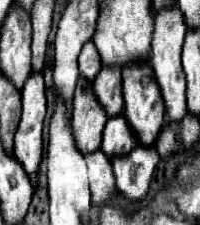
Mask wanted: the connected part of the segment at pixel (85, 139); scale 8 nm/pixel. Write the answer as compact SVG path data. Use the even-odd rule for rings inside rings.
M80 76L72 98L72 130L82 152L100 148L106 122L108 116L94 94L94 84Z

